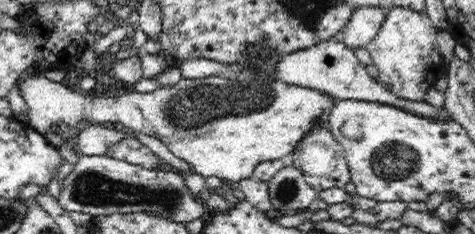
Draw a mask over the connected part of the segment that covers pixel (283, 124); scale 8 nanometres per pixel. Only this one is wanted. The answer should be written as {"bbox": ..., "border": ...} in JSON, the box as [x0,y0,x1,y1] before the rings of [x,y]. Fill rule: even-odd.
{"bbox":[20,75,334,187],"border":[[[44,75],[30,76],[26,78],[26,80],[21,83],[20,89],[22,89],[22,97],[24,97],[24,101],[28,103],[28,107],[30,108],[30,113],[28,115],[29,121],[27,124],[43,135],[48,131],[50,125],[54,125],[54,123],[66,123],[67,127],[76,127],[80,119],[89,121],[90,124],[102,124],[105,121],[110,121],[110,123],[112,123],[112,121],[115,121],[116,123],[120,123],[122,125],[125,125],[129,129],[132,129],[134,132],[142,133],[144,135],[151,135],[152,137],[158,138],[176,157],[186,161],[189,164],[187,172],[196,172],[204,176],[205,178],[218,177],[221,180],[225,180],[230,187],[234,184],[237,184],[241,179],[252,178],[256,166],[260,165],[260,163],[272,161],[273,159],[280,159],[281,157],[284,157],[284,155],[292,153],[294,149],[296,149],[296,145],[300,143],[300,139],[302,139],[306,135],[306,133],[310,131],[310,129],[312,129],[312,125],[314,125],[314,123],[316,123],[318,119],[326,118],[324,117],[324,113],[333,107],[334,102],[332,96],[318,91],[317,89],[286,84],[276,79],[274,79],[273,82],[260,82],[256,80],[242,79],[232,79],[230,81],[229,79],[222,78],[219,75],[202,79],[188,79],[187,77],[182,77],[175,84],[159,86],[150,92],[128,92],[126,94],[118,96],[117,98],[112,98],[112,96],[108,96],[108,94],[102,94],[101,96],[94,95],[94,97],[92,98],[88,93],[82,92],[79,89],[71,90],[70,88],[60,84],[60,82],[54,82],[50,79],[47,79]]]}

